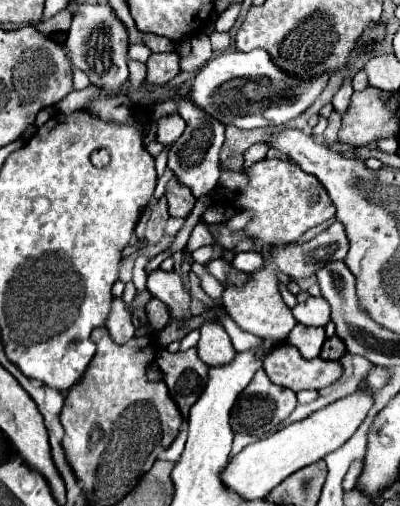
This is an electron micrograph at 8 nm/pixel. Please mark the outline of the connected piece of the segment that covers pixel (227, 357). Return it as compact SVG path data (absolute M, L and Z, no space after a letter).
M208 321L200 327L200 341L198 341L198 355L210 367L220 367L232 363L236 357L236 349L226 333L226 329L218 321Z

